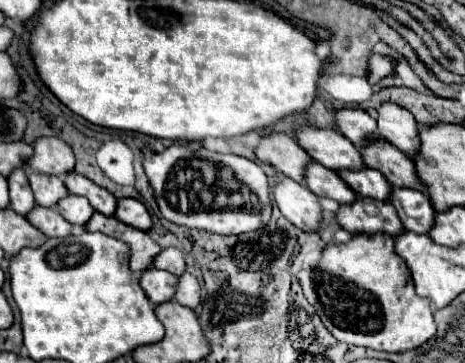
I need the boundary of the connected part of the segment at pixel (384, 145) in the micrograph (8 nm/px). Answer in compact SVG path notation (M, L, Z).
M377 138L365 144L361 150L363 164L379 170L393 186L409 186L417 190L425 190L425 186L415 176L415 164L409 156L405 156L399 148L389 144L383 138Z

